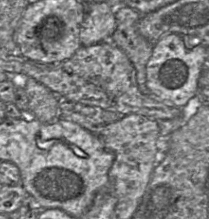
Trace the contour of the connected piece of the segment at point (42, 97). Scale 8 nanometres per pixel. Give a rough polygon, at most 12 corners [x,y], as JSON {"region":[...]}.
{"region":[[26,77],[28,112],[41,123],[60,119],[57,95]]}

